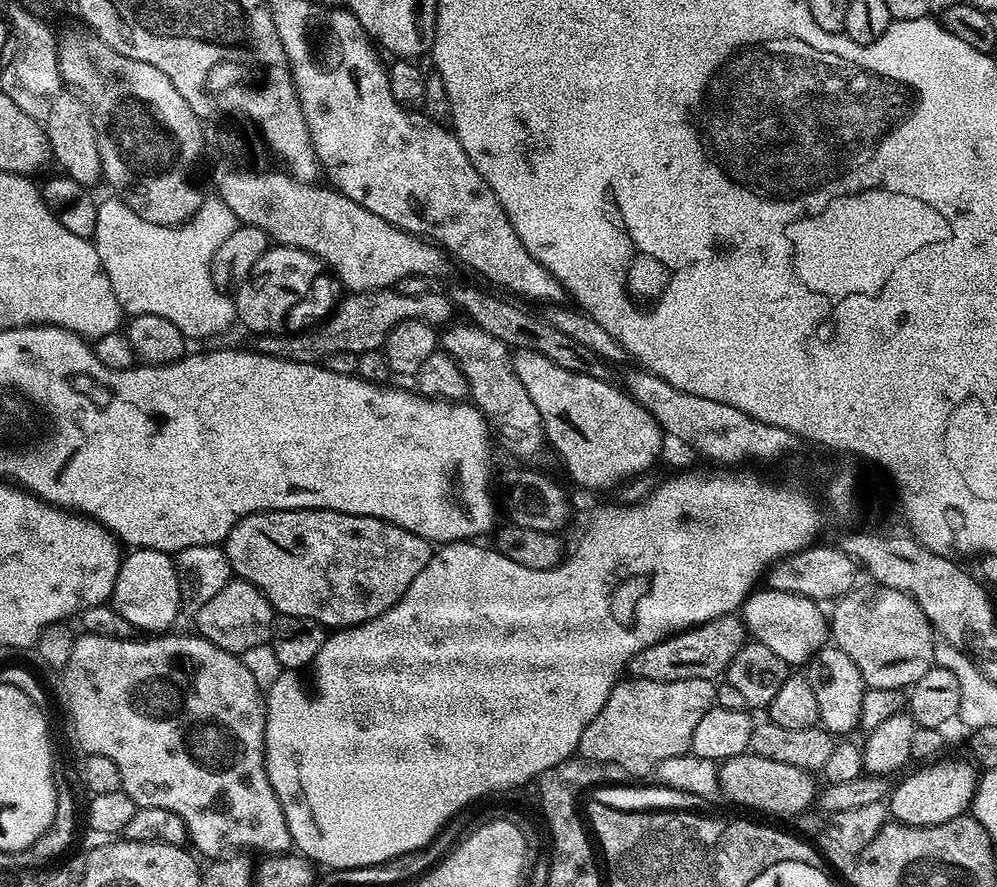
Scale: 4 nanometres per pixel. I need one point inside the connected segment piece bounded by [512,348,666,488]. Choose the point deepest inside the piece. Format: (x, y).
(604, 436)

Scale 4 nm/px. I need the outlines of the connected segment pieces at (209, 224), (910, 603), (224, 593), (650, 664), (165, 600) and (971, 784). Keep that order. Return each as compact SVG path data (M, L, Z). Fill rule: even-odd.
M217 196L205 197L189 221L176 227L164 227L146 222L130 206L126 206L120 197L109 197L97 203L96 228L92 241L121 309L130 316L142 313L169 319L188 340L216 336L232 324L235 325L236 303L227 293L216 287L209 273L212 256L240 226L236 214L226 206L226 202L222 202Z
M869 583L869 588L857 586L848 592L845 596L841 596L835 601L833 612L830 612L830 636L834 641L835 647L842 649L846 654L850 654L850 662L854 662L854 666L858 666L858 670L862 670L862 678L865 685L870 688L882 688L890 690L898 688L901 690L911 689L912 685L918 682L918 678L922 678L922 674L926 674L926 670L930 670L937 663L938 653L938 637L933 629L931 622L926 618L926 614L922 610L922 606L918 606L918 602L907 592L896 590L885 584Z
M239 578L230 580L205 606L198 608L194 616L195 629L204 640L236 655L269 643L276 621L276 612L269 600L248 580Z
M736 614L719 616L642 650L629 661L627 671L633 677L654 682L678 682L690 678L716 682L727 673L730 662L734 662L734 654L738 654L738 650L742 650L745 643L746 629L743 619Z
M132 548L129 553L121 559L110 603L119 616L126 618L126 622L133 624L141 633L167 633L176 615L182 612L175 559L169 553L153 548Z
M937 759L927 766L917 767L920 768L917 772L909 771L907 773L909 776L897 788L895 785L891 789L887 806L893 821L925 828L950 822L971 809L972 802L976 799L977 769L967 759L966 761L942 759Z

